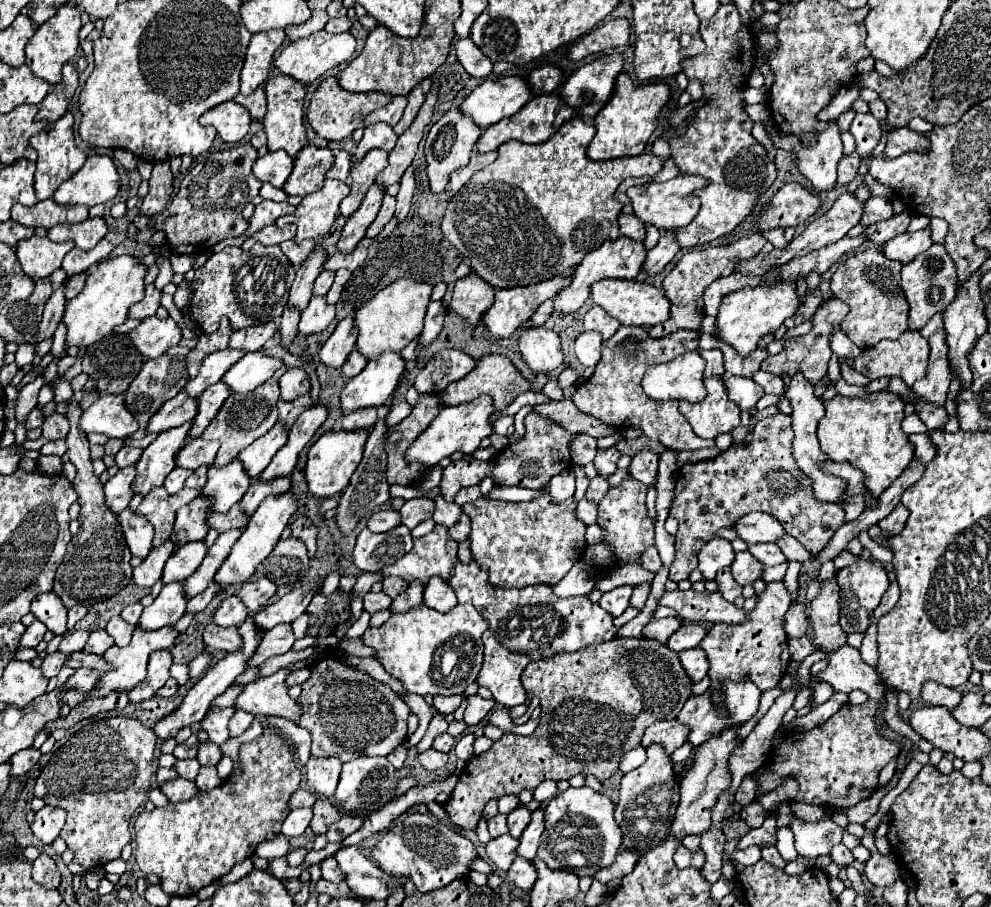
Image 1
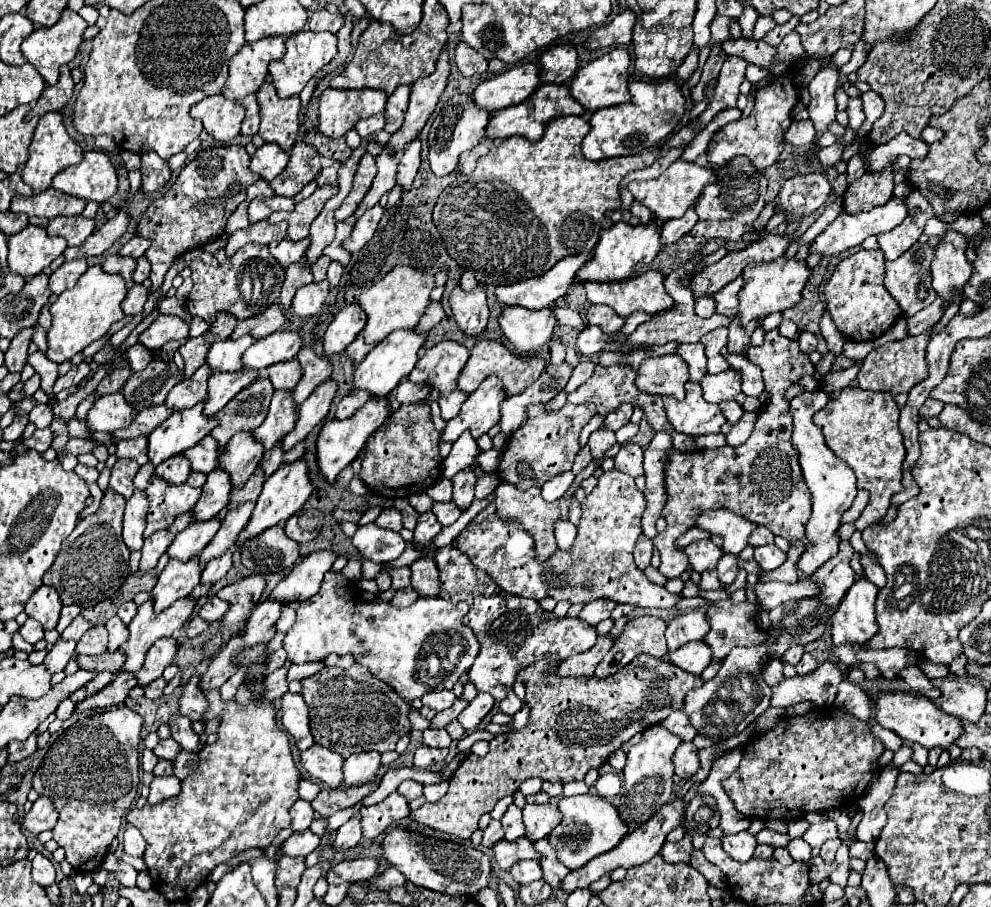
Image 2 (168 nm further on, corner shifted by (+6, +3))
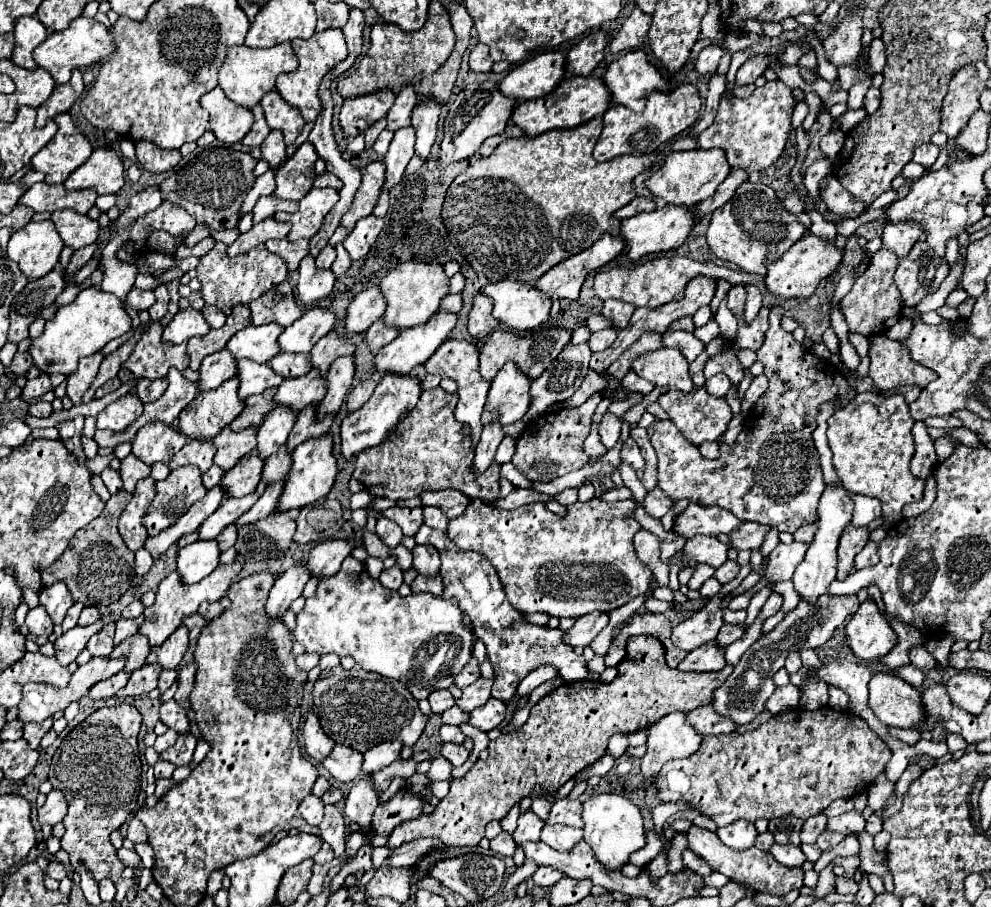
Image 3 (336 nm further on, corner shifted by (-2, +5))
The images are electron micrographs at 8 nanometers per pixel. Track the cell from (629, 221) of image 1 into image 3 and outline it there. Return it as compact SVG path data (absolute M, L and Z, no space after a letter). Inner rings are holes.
M635 198L629 206L619 208L619 210L615 212L615 218L625 220L625 218L637 216L637 214L641 214L641 212L651 212L651 210L655 210L655 202L653 202L653 200L647 200L647 198Z

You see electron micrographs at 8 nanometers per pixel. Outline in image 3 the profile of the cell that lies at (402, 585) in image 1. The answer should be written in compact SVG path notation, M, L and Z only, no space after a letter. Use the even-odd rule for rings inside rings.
M393 566L389 570L383 570L379 576L379 582L389 588L389 590L399 590L399 586L403 584L403 572L399 566Z

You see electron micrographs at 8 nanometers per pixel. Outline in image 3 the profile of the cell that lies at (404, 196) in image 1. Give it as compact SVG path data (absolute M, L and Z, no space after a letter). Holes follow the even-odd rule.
M425 100L413 110L413 128L417 134L415 152L421 160L427 160L437 136L437 120L439 120L441 104L435 100Z

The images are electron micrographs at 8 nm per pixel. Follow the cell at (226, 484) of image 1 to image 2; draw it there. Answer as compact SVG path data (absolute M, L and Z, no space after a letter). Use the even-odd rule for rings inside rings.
M237 432L221 454L219 468L229 470L233 486L241 486L255 472L263 458L263 444L255 440L253 432Z

